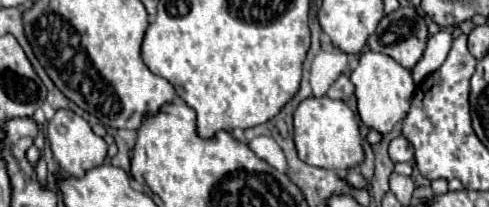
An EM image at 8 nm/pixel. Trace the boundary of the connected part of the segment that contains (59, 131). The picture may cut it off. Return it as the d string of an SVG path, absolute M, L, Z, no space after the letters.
M58 109L56 115L52 117L52 121L48 123L48 141L50 141L58 167L66 175L82 177L88 169L104 163L104 159L106 159L106 149L108 149L106 141L102 137L94 135L88 121L84 121L80 115L76 115L74 111L68 111L68 109Z

